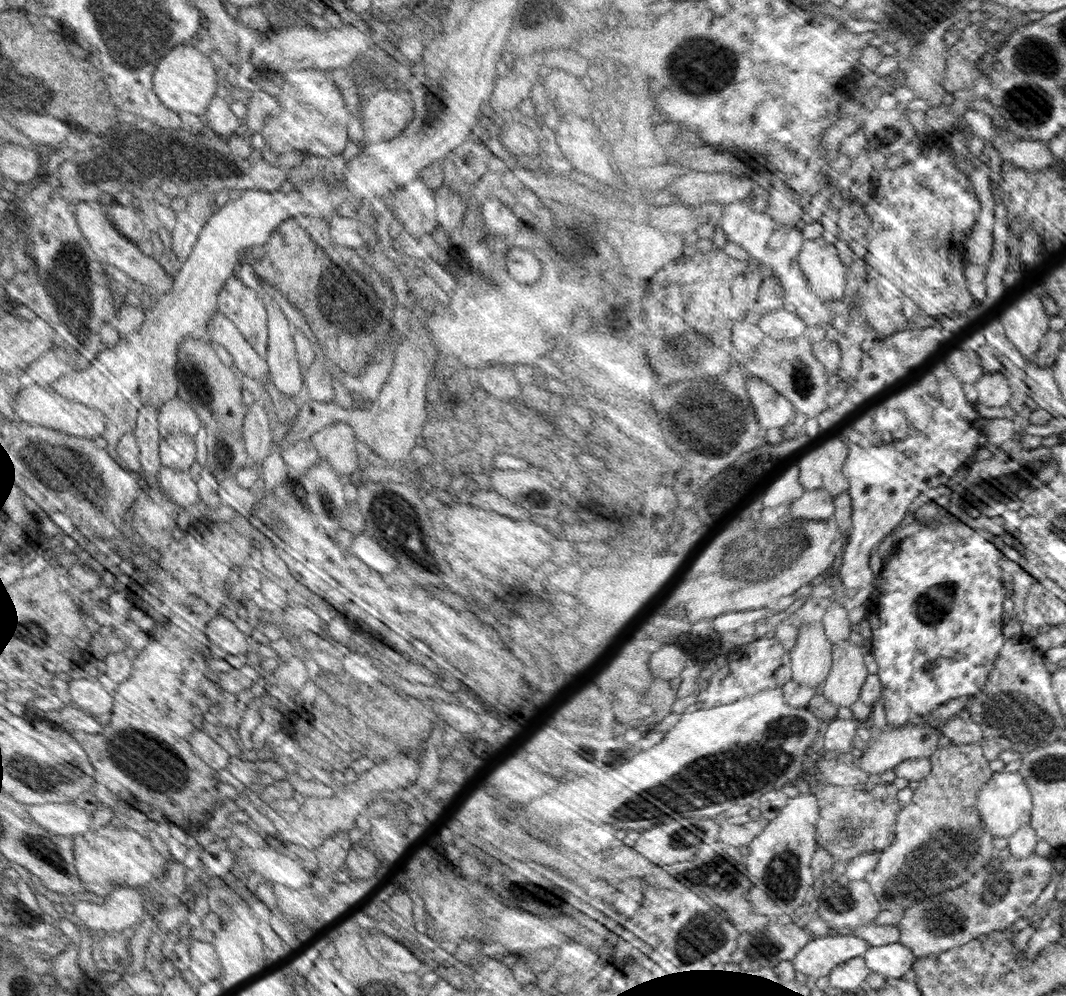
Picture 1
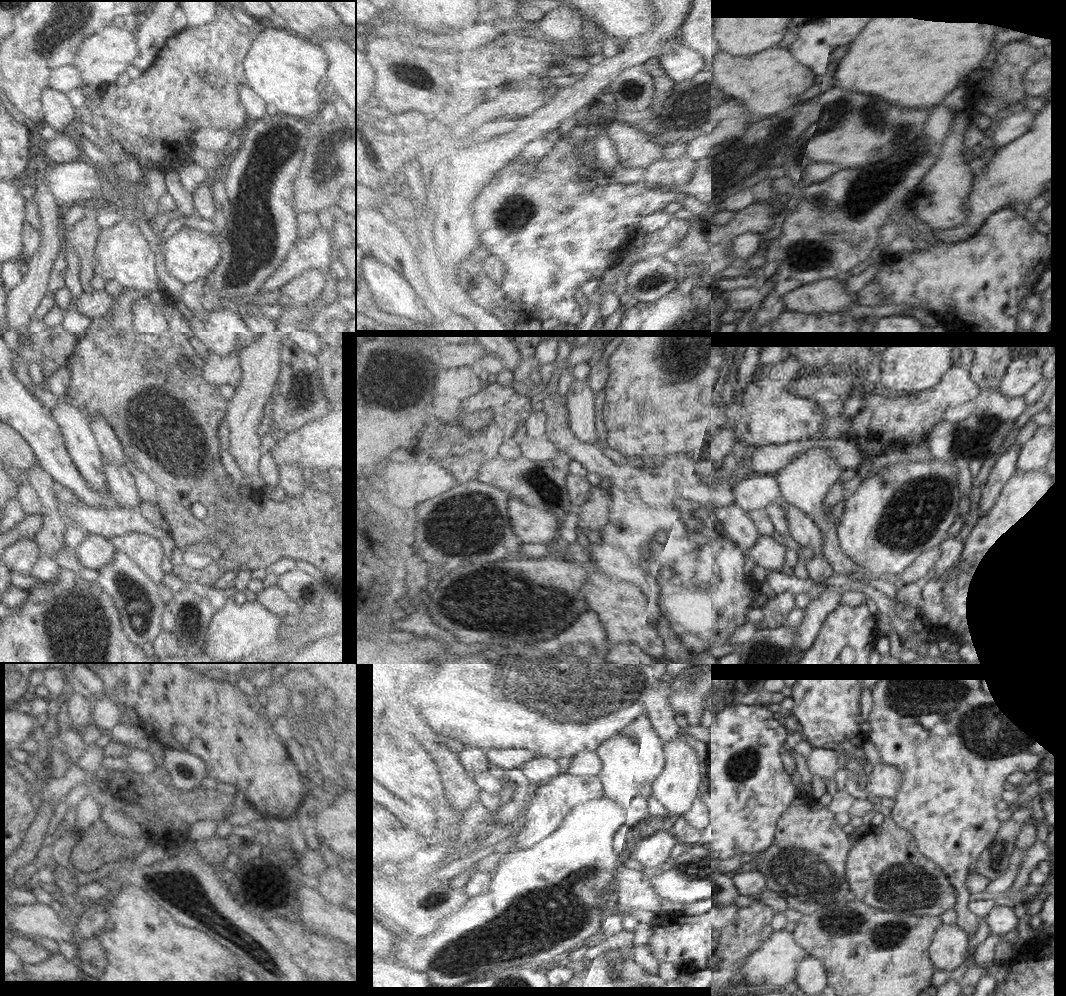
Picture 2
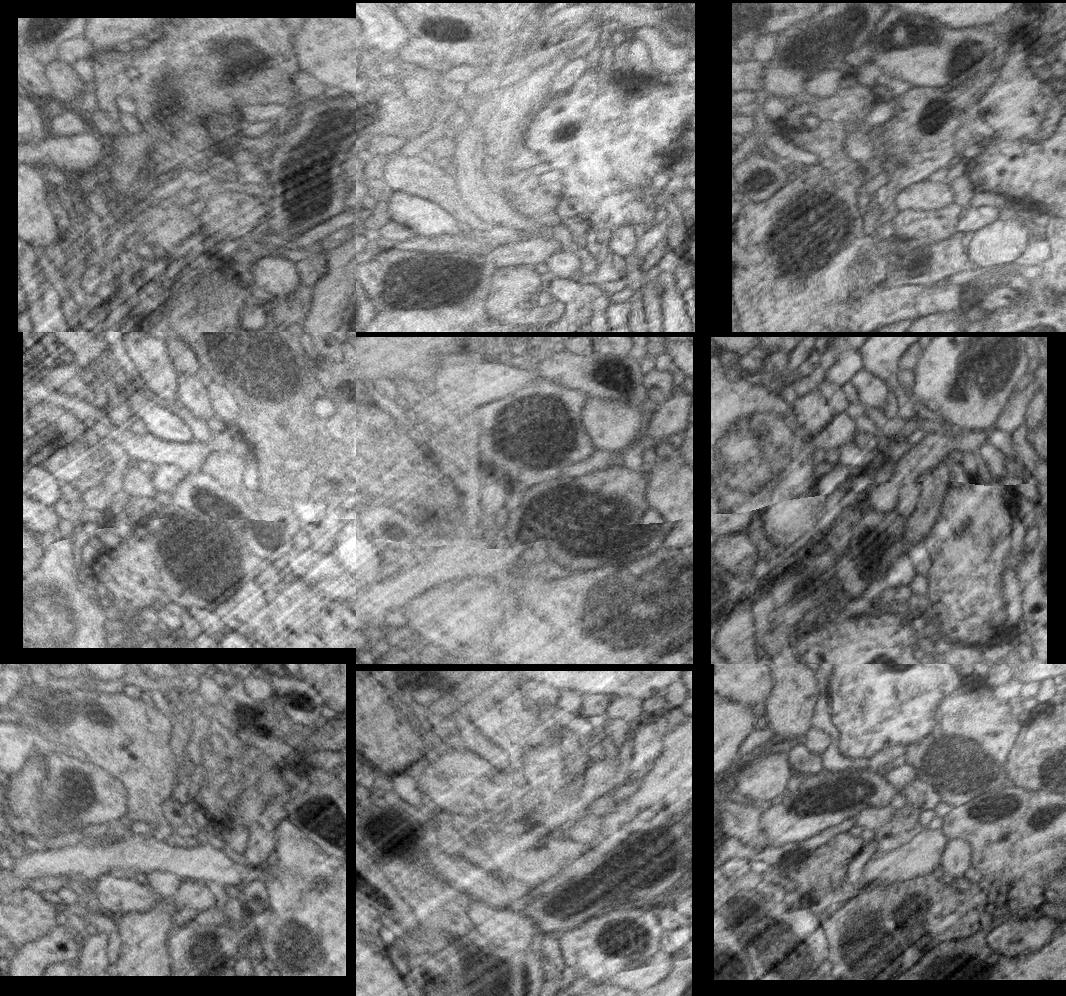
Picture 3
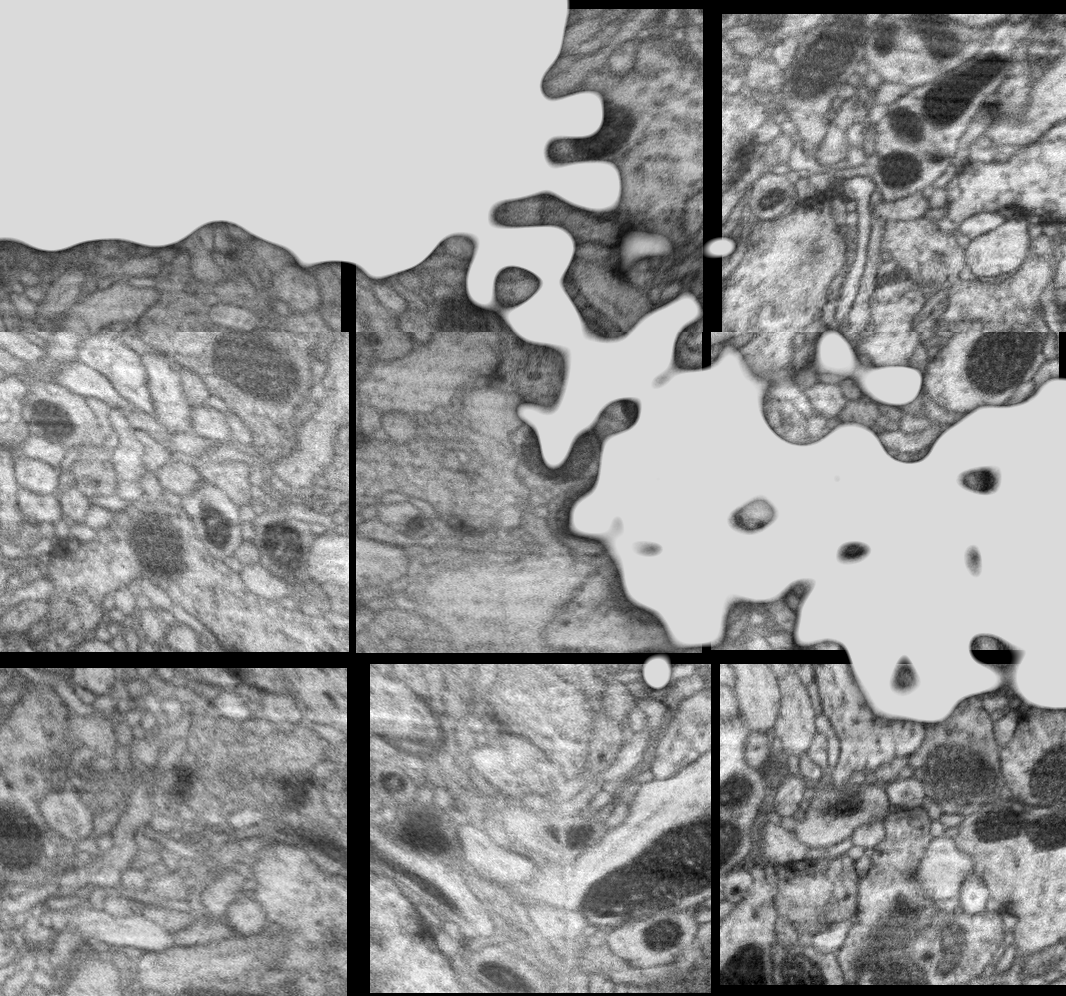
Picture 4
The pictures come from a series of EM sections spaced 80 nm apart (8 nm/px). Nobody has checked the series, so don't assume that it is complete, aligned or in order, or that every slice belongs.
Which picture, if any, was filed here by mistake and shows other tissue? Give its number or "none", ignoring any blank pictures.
none

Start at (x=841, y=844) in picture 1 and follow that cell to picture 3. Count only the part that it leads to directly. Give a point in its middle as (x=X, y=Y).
(x=827, y=867)

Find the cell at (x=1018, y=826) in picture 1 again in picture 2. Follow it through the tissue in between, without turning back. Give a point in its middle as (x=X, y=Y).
(x=778, y=962)

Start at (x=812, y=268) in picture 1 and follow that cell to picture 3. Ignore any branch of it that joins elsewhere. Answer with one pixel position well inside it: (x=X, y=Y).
(x=677, y=324)

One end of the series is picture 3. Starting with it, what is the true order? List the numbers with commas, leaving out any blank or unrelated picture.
3, 2, 4, 1

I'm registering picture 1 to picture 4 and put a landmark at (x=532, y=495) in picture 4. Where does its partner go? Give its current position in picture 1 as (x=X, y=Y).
(x=679, y=474)

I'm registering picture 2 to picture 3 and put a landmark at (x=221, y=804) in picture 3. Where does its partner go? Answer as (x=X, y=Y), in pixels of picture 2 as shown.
(x=69, y=866)

